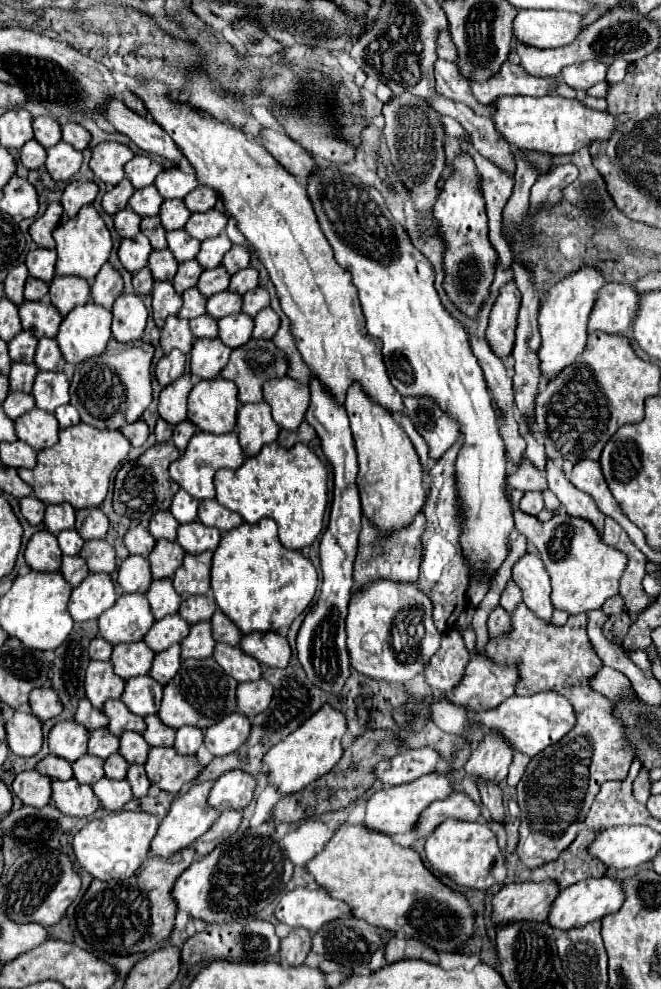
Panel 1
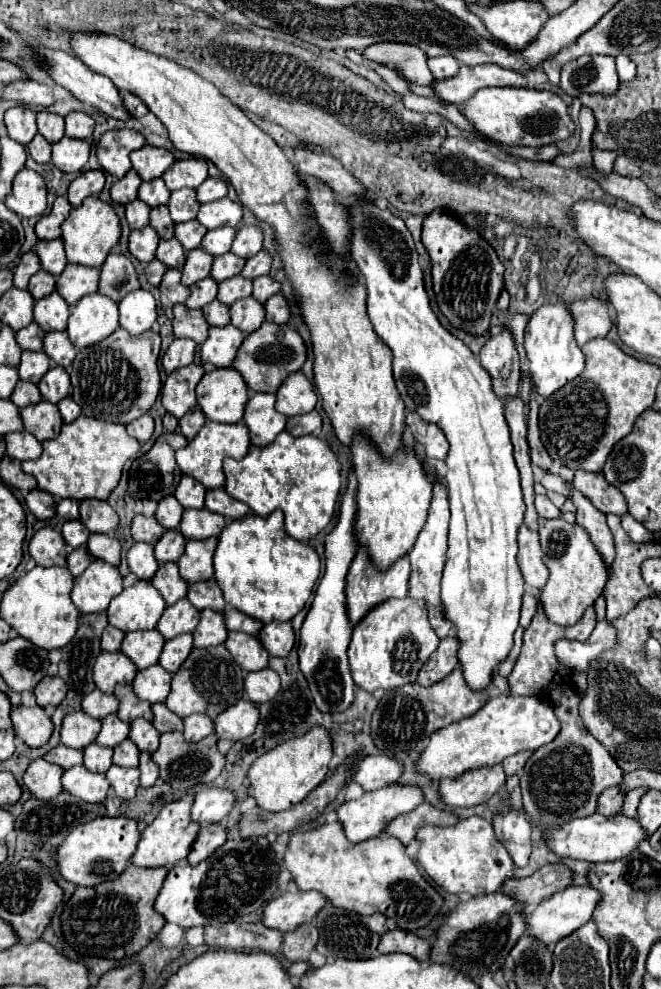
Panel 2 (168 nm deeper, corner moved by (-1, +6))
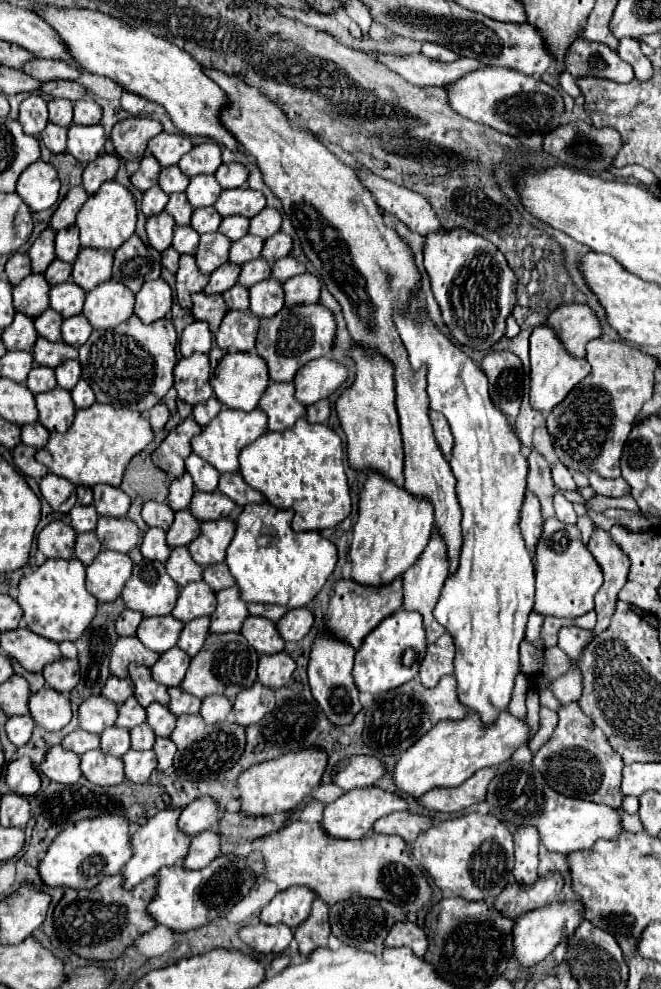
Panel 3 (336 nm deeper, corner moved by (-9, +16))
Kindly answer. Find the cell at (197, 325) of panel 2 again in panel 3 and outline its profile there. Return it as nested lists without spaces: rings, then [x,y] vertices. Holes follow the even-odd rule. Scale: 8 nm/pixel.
[[[199,292],[199,294],[193,294],[191,300],[193,300],[193,308],[191,308],[193,318],[201,320],[201,322],[207,322],[209,330],[215,332],[221,324],[221,318],[227,312],[227,304],[225,304],[223,296],[221,294],[207,296],[207,294]]]

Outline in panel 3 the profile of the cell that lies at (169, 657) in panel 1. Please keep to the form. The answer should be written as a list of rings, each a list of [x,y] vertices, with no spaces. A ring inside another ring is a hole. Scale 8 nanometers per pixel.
[[[195,618],[183,626],[181,636],[177,640],[177,648],[187,652],[189,656],[195,656],[201,650],[207,634],[209,634],[209,618]]]

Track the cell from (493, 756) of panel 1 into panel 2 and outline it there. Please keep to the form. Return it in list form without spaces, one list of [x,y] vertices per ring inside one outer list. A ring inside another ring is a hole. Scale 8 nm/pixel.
[[[503,766],[471,770],[455,780],[439,782],[439,798],[451,808],[469,808],[487,802],[505,784]]]

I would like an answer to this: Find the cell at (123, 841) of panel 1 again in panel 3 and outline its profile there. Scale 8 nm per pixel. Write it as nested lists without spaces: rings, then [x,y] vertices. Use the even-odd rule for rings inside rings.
[[[107,814],[69,824],[49,846],[39,864],[41,880],[47,886],[95,888],[105,876],[121,874],[131,858],[131,822],[123,814]]]

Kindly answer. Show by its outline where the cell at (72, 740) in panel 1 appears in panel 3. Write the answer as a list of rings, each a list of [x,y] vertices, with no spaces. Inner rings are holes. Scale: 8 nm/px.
[[[103,696],[85,700],[79,706],[79,726],[91,734],[101,734],[105,728],[113,726],[117,720],[117,706]]]

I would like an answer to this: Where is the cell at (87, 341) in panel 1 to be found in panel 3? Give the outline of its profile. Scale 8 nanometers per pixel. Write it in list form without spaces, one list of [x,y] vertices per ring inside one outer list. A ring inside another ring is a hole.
[[[115,280],[103,282],[87,294],[83,316],[93,328],[113,328],[133,314],[133,292]]]

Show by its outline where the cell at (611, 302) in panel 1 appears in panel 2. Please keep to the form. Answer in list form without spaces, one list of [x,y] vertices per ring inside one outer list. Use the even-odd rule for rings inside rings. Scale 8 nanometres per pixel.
[[[593,296],[571,302],[569,310],[571,310],[571,318],[575,318],[575,342],[579,348],[593,338],[607,336],[613,324],[609,304]]]

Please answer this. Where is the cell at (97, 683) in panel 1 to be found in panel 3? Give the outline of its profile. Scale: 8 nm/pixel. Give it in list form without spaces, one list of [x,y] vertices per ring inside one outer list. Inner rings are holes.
[[[129,636],[129,638],[119,638],[113,652],[111,652],[111,674],[115,674],[117,678],[127,678],[127,666],[131,662],[137,664],[145,664],[147,668],[151,668],[155,664],[155,660],[159,660],[157,652],[151,652],[147,648],[143,648],[143,644],[139,642],[137,636]]]

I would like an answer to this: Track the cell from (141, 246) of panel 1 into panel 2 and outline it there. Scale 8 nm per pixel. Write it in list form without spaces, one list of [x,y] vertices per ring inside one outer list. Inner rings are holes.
[[[151,226],[133,230],[129,236],[129,252],[143,264],[147,264],[155,258],[157,244],[159,244],[159,234],[155,234],[155,230]]]

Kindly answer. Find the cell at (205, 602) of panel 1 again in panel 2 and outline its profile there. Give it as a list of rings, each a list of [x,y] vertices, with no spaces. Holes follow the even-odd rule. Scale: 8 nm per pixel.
[[[209,578],[207,582],[197,582],[189,586],[189,594],[187,594],[189,602],[197,608],[197,610],[205,610],[205,608],[213,608],[213,610],[223,610],[225,600],[221,594],[221,588],[217,586],[215,578]]]

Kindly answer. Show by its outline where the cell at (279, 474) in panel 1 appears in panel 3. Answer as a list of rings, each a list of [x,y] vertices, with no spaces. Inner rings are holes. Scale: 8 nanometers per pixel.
[[[301,418],[287,432],[265,432],[241,450],[239,472],[269,504],[295,512],[295,532],[333,528],[351,512],[349,484],[343,466],[343,442],[325,424],[309,424]]]

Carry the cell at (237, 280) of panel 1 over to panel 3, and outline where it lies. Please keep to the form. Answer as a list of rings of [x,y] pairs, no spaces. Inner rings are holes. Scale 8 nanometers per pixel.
[[[277,232],[275,236],[271,236],[271,238],[265,240],[261,258],[265,258],[269,264],[275,264],[279,258],[289,256],[291,248],[293,248],[291,236],[287,236],[287,234],[283,234],[283,232]]]

